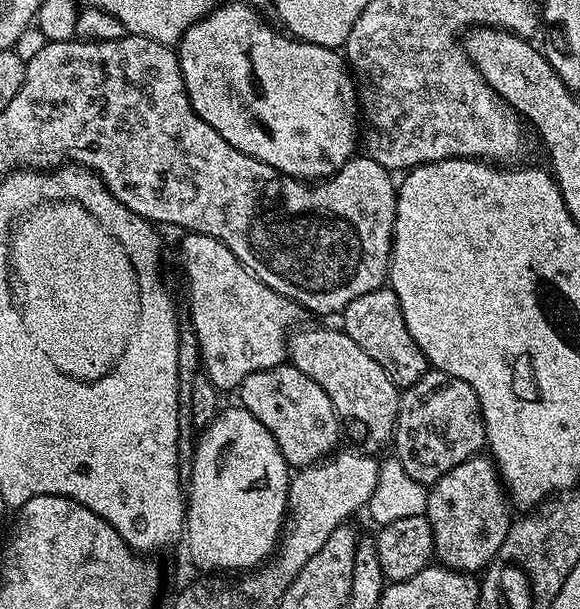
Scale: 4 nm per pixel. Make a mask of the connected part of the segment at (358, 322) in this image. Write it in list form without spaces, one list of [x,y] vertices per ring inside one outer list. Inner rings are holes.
[[[381,288],[374,292],[366,292],[366,296],[358,296],[350,300],[350,304],[342,311],[342,329],[345,334],[371,356],[378,360],[382,368],[394,380],[394,384],[401,388],[413,386],[422,376],[427,374],[430,367],[428,358],[414,344],[414,336],[410,336],[410,328],[406,328],[406,320],[402,316],[402,308],[398,304],[398,296],[390,288]]]

